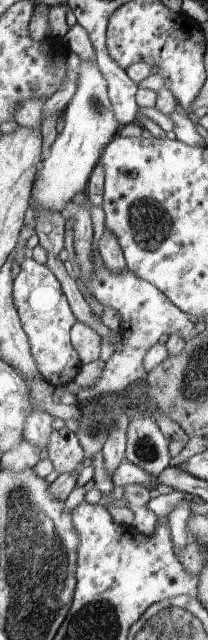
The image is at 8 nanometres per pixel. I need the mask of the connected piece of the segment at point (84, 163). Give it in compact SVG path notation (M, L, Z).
M81 60L78 68L78 88L62 113L64 128L52 142L50 150L41 160L34 178L30 206L26 221L36 218L36 212L50 210L62 212L78 192L87 192L90 174L102 156L104 147L122 128L107 91L107 80L95 60Z

